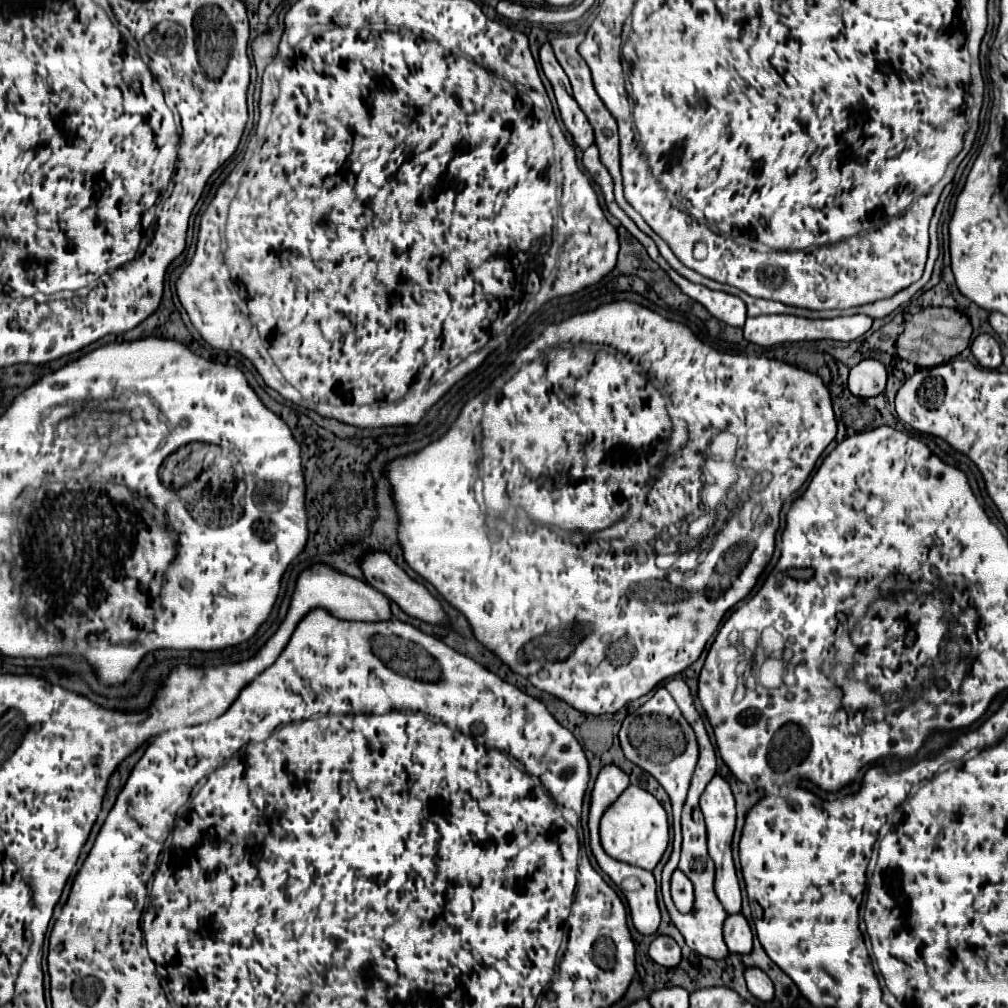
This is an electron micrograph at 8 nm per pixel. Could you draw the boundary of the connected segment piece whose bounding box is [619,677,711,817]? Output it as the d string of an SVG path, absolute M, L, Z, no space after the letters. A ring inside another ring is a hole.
M673 677L665 683L665 687L661 685L643 707L635 709L631 715L625 717L621 731L619 731L619 741L621 741L625 757L633 761L635 765L639 765L643 771L651 773L663 785L663 789L671 797L673 817L681 817L685 795L689 791L689 783L691 783L691 777L693 777L693 771L699 759L697 743L699 747L709 747L711 741L709 741L703 719L699 717L699 711L695 707L695 699L691 695L689 685L681 677ZM679 709L683 711L687 719L681 715ZM687 721L694 725L694 731Z

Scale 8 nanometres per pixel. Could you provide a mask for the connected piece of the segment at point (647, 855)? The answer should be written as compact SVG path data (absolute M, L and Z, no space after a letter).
M629 785L601 819L601 845L613 859L653 871L669 845L669 823L663 805L649 791Z

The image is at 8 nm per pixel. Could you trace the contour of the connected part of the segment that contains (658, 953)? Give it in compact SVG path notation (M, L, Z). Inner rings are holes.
M665 935L655 937L655 941L649 945L649 955L655 963L663 967L677 967L677 963L681 961L679 945L671 937L665 937Z

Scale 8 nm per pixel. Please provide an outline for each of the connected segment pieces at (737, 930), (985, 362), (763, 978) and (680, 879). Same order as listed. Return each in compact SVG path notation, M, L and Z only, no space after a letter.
M741 913L727 917L723 933L725 933L725 943L731 953L745 955L753 951L753 933L747 919Z
M979 335L971 343L971 351L977 359L977 363L985 369L999 369L1003 363L1001 347L991 335Z
M749 967L749 969L745 971L745 979L747 979L749 991L751 991L759 1001L763 1001L763 1003L773 1001L775 989L773 989L771 979L769 979L765 973L761 973L761 971L755 969L755 967Z
M679 869L673 873L671 879L671 897L681 913L689 913L693 909L693 885Z

